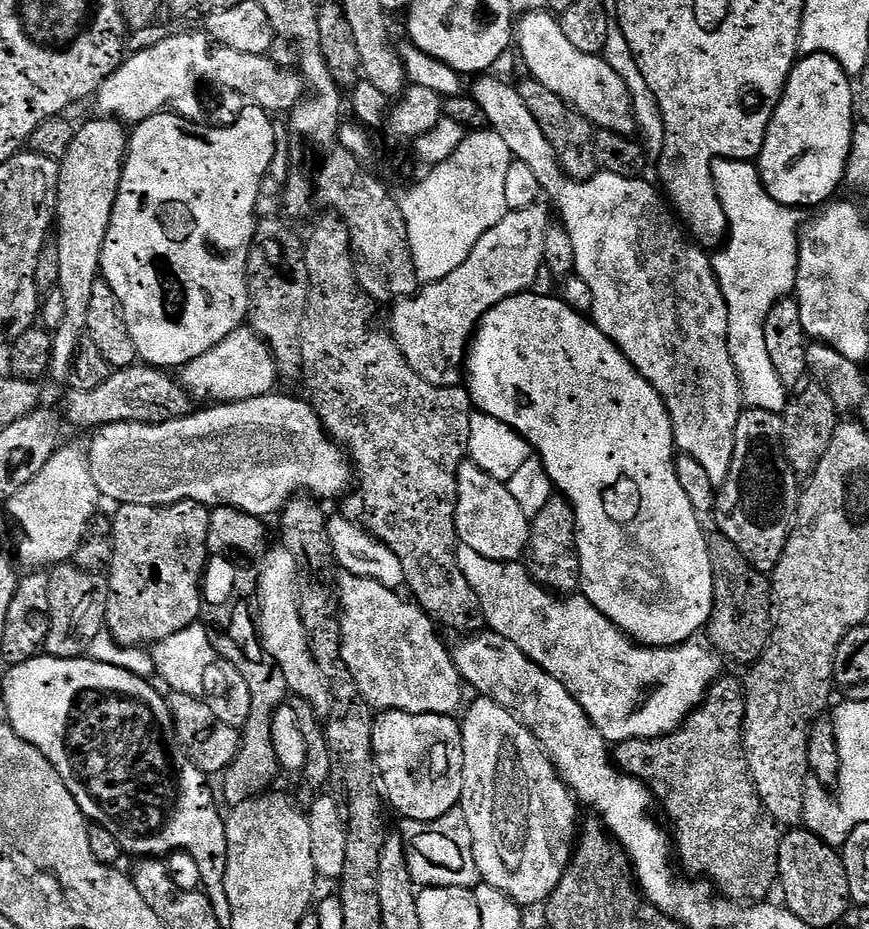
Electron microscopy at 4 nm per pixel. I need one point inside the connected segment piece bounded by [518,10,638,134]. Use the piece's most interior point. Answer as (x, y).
(588, 83)

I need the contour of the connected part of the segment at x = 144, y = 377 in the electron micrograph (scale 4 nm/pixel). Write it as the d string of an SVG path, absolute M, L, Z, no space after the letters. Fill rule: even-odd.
M124 366L113 372L116 373L112 377L109 375L95 386L85 387L88 388L85 392L72 392L65 398L62 412L67 423L69 420L76 428L95 430L106 424L165 424L192 415L193 397L171 371L151 366Z

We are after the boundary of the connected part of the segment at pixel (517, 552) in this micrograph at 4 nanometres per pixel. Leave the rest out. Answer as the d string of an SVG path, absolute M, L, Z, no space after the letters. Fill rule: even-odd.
M478 467L460 470L460 498L456 502L456 534L466 546L491 560L516 562L529 551L532 542L530 517L499 480L493 480Z

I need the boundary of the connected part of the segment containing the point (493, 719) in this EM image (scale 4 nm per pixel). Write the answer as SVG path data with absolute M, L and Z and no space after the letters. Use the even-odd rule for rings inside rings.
M476 698L468 717L463 717L462 731L465 745L470 746L472 832L476 835L476 856L480 859L483 883L498 889L503 896L509 896L521 906L543 905L560 885L572 862L574 845L578 840L578 801L539 738L514 713L507 712L495 700Z

